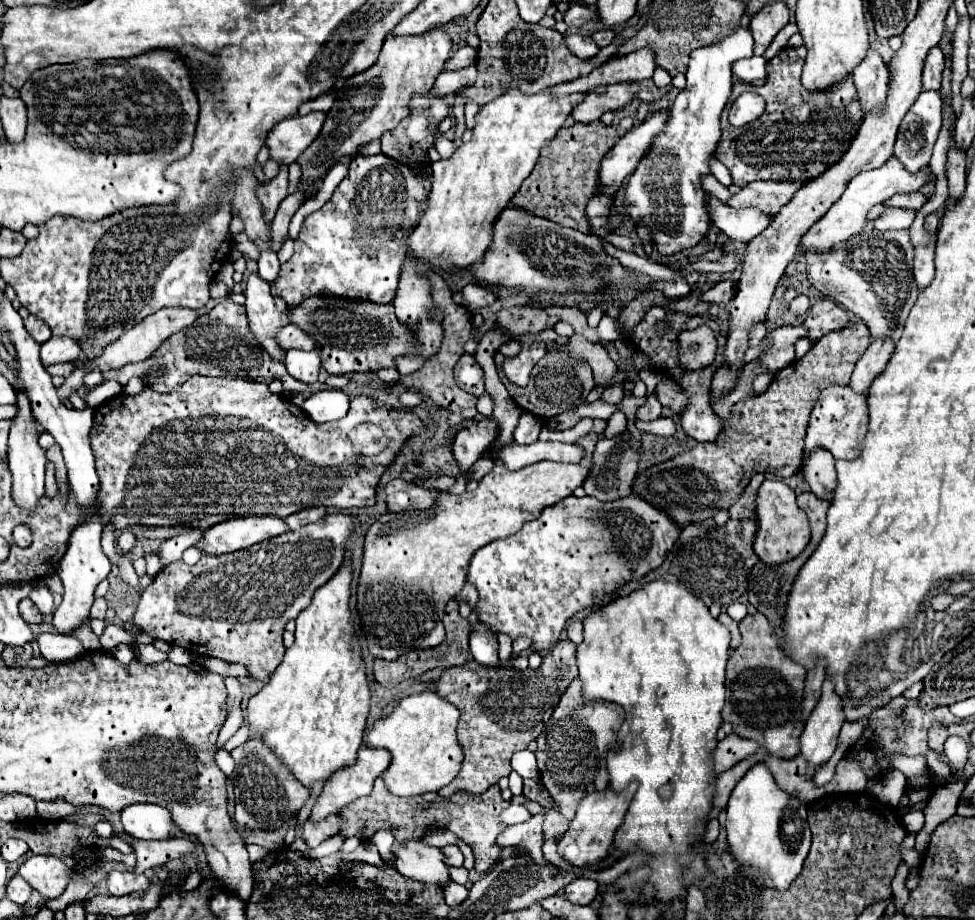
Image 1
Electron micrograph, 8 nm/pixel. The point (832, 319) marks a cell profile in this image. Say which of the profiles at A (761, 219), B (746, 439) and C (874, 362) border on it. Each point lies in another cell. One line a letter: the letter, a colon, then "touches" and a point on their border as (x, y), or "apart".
A: apart
B: touches (831, 330)
C: apart

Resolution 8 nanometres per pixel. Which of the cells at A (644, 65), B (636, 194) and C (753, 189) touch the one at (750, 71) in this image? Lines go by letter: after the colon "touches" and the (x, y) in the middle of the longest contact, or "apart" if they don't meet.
A: apart
B: touches (736, 61)
C: apart

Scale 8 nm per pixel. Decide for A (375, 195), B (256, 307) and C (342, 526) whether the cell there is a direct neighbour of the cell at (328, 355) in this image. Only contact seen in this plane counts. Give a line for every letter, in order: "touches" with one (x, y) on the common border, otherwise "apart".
A: touches (342, 298)
B: touches (287, 315)
C: apart

